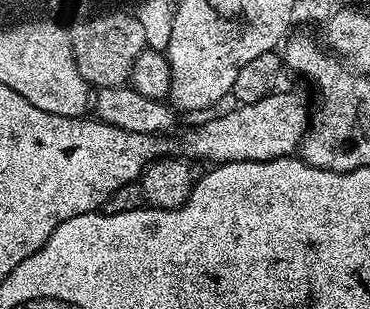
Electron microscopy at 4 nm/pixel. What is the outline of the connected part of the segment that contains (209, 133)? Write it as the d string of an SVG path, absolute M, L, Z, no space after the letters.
M274 91L259 103L237 105L222 117L213 117L185 133L180 152L186 158L226 165L236 161L270 161L294 156L300 150L305 132L309 130L311 109L297 93Z

